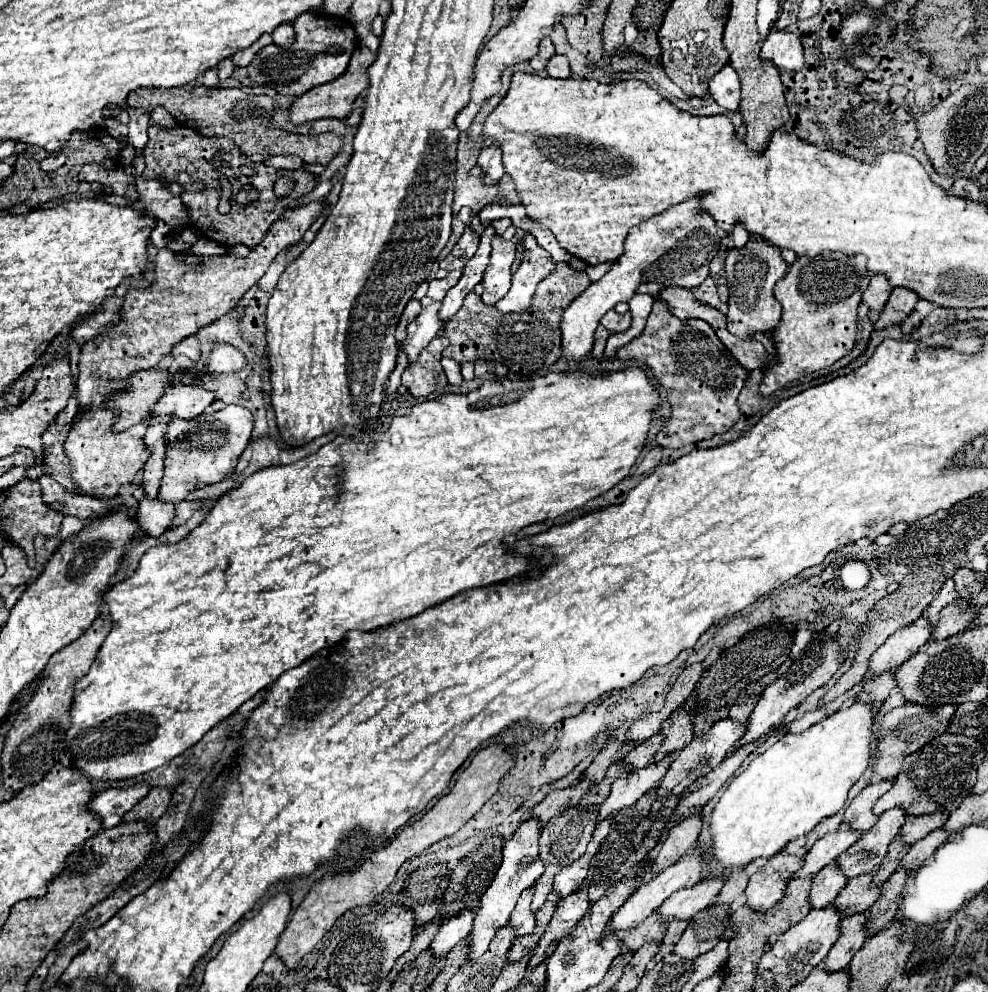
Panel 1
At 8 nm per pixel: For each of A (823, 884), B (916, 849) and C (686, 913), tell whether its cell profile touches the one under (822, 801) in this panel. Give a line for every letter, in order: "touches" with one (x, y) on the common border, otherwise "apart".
A: apart
B: apart
C: touches (715, 875)

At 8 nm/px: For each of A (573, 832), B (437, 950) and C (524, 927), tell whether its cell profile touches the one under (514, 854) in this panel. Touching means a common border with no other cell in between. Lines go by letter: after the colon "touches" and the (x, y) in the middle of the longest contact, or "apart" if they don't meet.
A: touches (540, 859)
B: touches (471, 924)
C: touches (516, 902)

